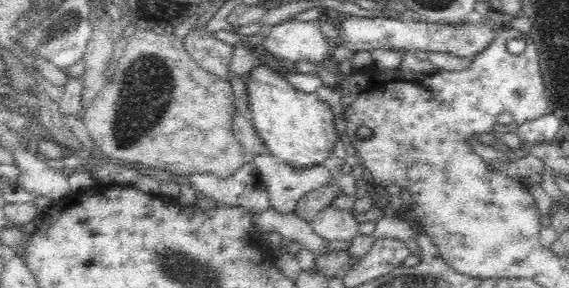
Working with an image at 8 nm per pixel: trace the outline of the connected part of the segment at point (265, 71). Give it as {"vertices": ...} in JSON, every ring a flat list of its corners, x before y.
{"vertices":[[266,58,257,67,248,73,248,79,244,80,246,93,248,95,249,118,257,130,257,135,262,139,268,152,278,160,284,161,296,169,322,165,330,156,336,142,337,130,335,127,334,113,332,107,321,102,314,93,302,93,296,90,285,80,282,71,274,71,271,67,271,60]]}

